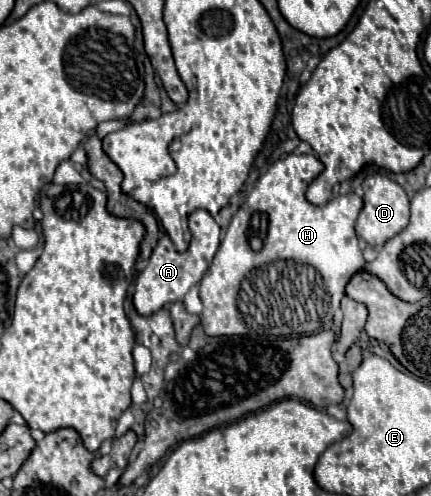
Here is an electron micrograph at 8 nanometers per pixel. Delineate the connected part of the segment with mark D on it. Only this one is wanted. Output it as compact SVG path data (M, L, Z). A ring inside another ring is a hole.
M371 174L363 180L363 210L355 222L357 236L369 246L383 246L389 238L397 236L409 224L409 198L405 190L383 174Z

